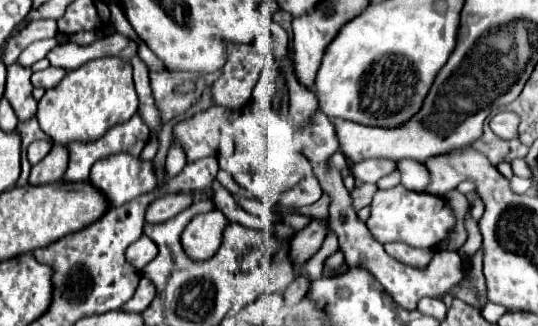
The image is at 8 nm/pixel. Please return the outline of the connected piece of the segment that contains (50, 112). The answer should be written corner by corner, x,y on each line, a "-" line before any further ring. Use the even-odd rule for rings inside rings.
104,57
84,63
38,101
38,123
42,131
60,145
72,141
94,141
102,137
116,121
128,121
138,111
138,95
132,81
132,65
118,57

